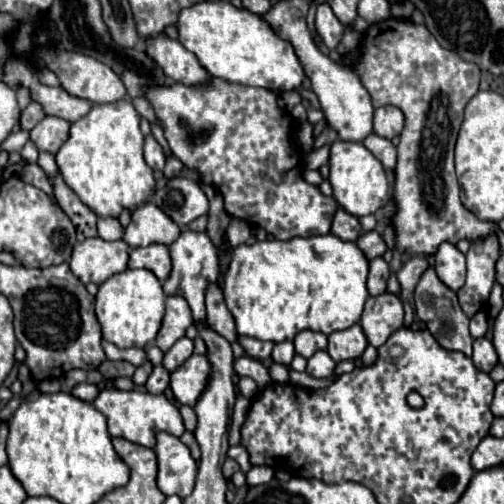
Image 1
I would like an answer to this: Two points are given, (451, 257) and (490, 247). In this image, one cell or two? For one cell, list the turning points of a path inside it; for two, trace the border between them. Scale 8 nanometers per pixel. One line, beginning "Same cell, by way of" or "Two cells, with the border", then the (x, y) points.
Two cells, with the border (457, 292), (460, 291), (460, 289), (462, 289), (462, 287), (464, 287), (464, 285), (466, 284), (467, 263), (465, 255)

